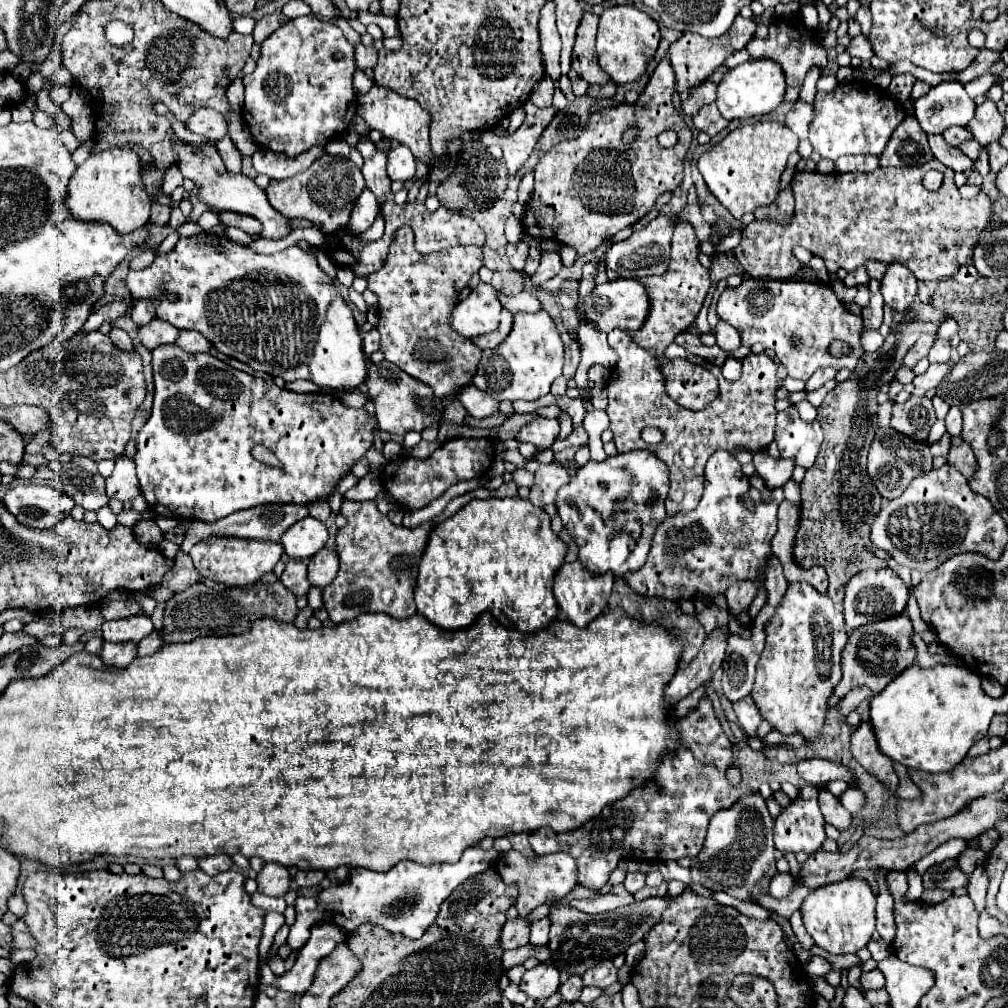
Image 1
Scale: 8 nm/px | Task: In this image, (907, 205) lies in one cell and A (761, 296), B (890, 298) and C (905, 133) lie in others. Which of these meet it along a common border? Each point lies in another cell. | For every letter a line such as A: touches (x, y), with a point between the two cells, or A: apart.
A: touches (768, 278)
B: touches (906, 268)
C: touches (906, 167)

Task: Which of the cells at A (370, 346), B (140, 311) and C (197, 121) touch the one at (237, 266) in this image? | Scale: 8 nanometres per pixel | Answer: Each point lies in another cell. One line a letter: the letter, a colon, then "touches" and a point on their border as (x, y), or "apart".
A: touches (362, 345)
B: touches (151, 303)
C: apart

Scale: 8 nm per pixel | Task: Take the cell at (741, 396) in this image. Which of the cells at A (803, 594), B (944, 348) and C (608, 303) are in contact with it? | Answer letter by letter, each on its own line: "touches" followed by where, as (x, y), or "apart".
A: apart
B: apart
C: touches (620, 328)

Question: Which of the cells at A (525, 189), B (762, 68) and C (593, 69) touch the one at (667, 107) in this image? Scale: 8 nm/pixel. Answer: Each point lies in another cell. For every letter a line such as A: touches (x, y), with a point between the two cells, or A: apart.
A: touches (533, 188)
B: apart
C: apart

